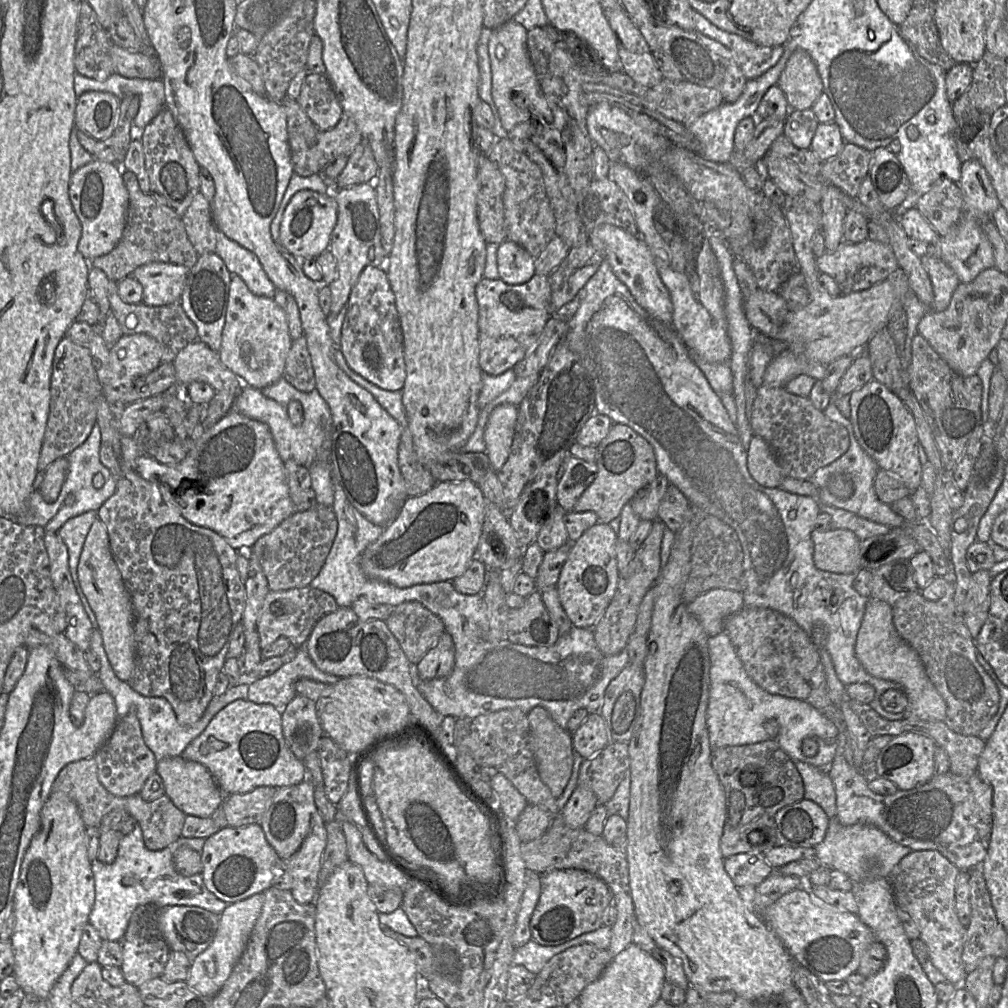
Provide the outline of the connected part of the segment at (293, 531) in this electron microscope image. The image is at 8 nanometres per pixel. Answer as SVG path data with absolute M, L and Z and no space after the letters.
M317 503L307 511L294 512L246 551L251 551L259 560L270 591L305 587L322 569L337 534L337 527L333 508Z

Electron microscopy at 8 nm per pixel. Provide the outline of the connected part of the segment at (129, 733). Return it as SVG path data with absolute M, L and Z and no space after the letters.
M135 707L118 718L107 741L95 753L97 775L103 787L112 795L127 797L139 794L147 778L156 771L157 761L153 752L146 746Z

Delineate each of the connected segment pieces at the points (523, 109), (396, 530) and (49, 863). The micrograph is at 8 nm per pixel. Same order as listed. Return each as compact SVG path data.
M513 19L492 31L488 53L492 70L492 98L500 116L502 127L511 131L516 125L532 121L550 123L553 114L542 93L527 48L528 31Z
M471 480L437 482L426 493L408 497L396 519L363 552L362 571L401 588L453 581L477 556L486 503L482 490Z
M51 792L48 799L44 803L40 812L41 828L33 836L21 863L19 882L14 892L13 909L15 913L15 926L12 936L10 938L14 951L14 970L15 977L22 994L30 994L40 999L48 997L52 987L67 969L72 958L78 953L78 946L81 939L84 926L89 922L89 915L91 913L95 901L95 887L94 877L92 873L91 860L87 854L86 847L86 826L83 823L77 805L62 792Z

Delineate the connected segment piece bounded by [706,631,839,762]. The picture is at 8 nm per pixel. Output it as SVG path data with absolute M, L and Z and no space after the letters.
M722 631L718 635L709 637L708 649L710 687L706 723L712 750L768 740L770 737L763 724L771 718L776 719L779 724L779 732L775 740L792 760L806 762L806 756L801 750L804 738L827 739L838 736L839 731L835 724L809 703L771 694L759 687L746 673L727 633Z

